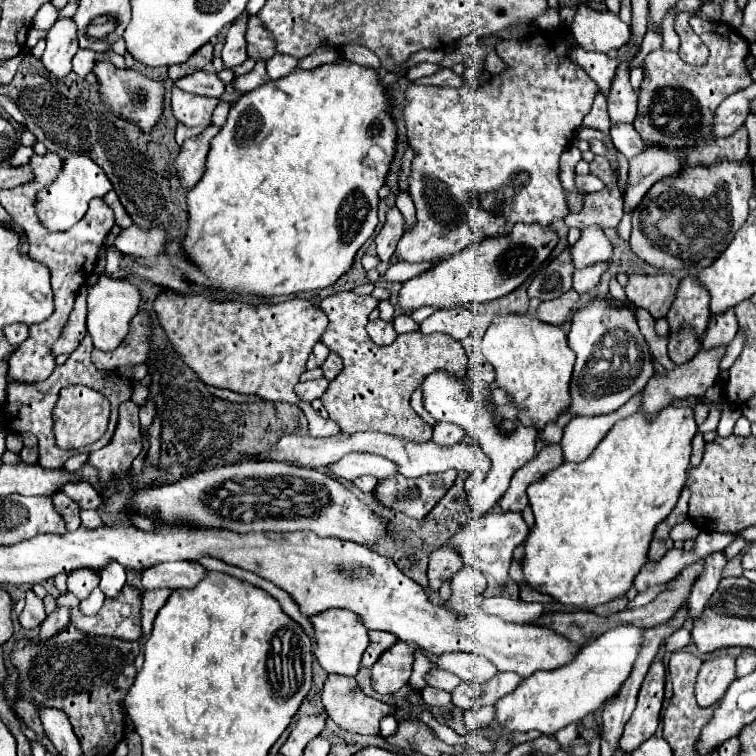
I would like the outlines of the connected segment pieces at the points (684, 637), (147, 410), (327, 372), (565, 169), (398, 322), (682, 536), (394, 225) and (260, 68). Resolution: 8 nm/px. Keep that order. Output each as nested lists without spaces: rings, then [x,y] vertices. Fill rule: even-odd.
[[[682,626],[680,630],[676,630],[676,632],[666,640],[666,650],[668,650],[668,652],[682,650],[688,642],[690,642],[690,630],[688,630],[686,626]]]
[[[148,398],[148,400],[146,400],[146,404],[144,404],[139,411],[141,433],[144,433],[146,430],[148,430],[154,414],[156,414],[156,410],[154,410],[154,402],[152,402],[152,398]]]
[[[330,354],[330,356],[326,358],[326,362],[322,364],[322,370],[324,370],[324,376],[326,376],[328,380],[334,380],[334,378],[342,372],[342,358],[336,356],[336,354]]]
[[[575,147],[566,149],[560,157],[560,182],[568,192],[576,192],[575,166],[582,159],[582,153]]]
[[[402,314],[402,316],[396,316],[396,318],[394,318],[394,330],[396,330],[398,334],[404,334],[404,332],[418,330],[418,324],[416,324],[410,316]]]
[[[684,520],[672,528],[670,538],[672,540],[688,540],[688,538],[696,538],[698,534],[700,534],[700,530],[690,520]]]
[[[392,206],[388,210],[388,214],[386,214],[386,224],[382,226],[382,230],[378,232],[378,236],[374,240],[378,258],[382,262],[390,262],[392,260],[396,244],[398,244],[402,232],[404,232],[404,224],[406,224],[406,220],[404,220],[402,212],[396,206]]]
[[[258,60],[254,69],[248,74],[242,74],[242,76],[236,76],[234,78],[234,88],[242,94],[254,90],[254,88],[259,87],[264,83],[266,77],[266,61]]]

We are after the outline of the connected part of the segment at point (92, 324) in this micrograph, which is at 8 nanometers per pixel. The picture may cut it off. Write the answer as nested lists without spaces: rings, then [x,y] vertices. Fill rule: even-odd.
[[[100,276],[96,286],[88,294],[88,334],[94,340],[94,346],[100,350],[114,350],[120,340],[128,334],[128,324],[136,316],[140,306],[140,290],[130,284],[128,280],[120,278],[110,278],[110,276]]]

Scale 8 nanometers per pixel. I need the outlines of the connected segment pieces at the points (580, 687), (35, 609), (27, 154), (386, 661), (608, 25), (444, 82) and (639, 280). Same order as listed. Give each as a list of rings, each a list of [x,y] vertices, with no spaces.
[[[620,624],[596,638],[592,638],[572,662],[550,672],[534,672],[524,678],[516,692],[504,696],[496,702],[496,718],[508,730],[540,730],[542,734],[554,734],[560,728],[580,722],[584,716],[596,712],[618,694],[626,678],[630,676],[634,662],[644,644],[644,634],[648,628],[636,624]]]
[[[28,590],[26,592],[26,608],[24,608],[24,612],[20,614],[20,624],[24,626],[24,628],[36,628],[36,626],[40,626],[44,620],[46,620],[46,612],[44,612],[44,602],[42,602],[42,598],[38,598],[32,590]]]
[[[20,146],[8,160],[10,166],[17,167],[29,162],[34,151],[31,147]]]
[[[398,642],[372,666],[372,688],[380,694],[394,694],[408,684],[414,662],[414,644]]]
[[[580,6],[568,34],[574,36],[584,50],[608,52],[622,48],[630,40],[630,24],[612,12],[596,12]]]
[[[444,68],[444,70],[440,70],[440,72],[436,72],[436,74],[428,76],[428,78],[420,78],[420,80],[416,80],[416,84],[426,84],[426,86],[450,86],[450,88],[460,88],[460,86],[464,86],[466,82],[464,82],[464,78],[462,78],[462,76],[458,76],[458,74],[456,74],[456,72],[452,72],[450,68]]]
[[[669,274],[632,275],[626,284],[626,296],[634,306],[646,308],[654,318],[666,316],[680,278]]]

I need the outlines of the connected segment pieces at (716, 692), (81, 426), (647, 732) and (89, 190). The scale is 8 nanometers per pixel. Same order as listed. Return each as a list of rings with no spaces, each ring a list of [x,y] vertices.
[[[720,656],[706,660],[698,674],[696,682],[696,700],[700,706],[708,706],[722,698],[728,686],[736,680],[736,658],[734,656]]]
[[[80,384],[63,389],[53,410],[53,433],[56,444],[62,450],[74,450],[96,442],[106,432],[108,416],[110,416],[110,402],[102,392]]]
[[[660,660],[652,662],[640,692],[638,692],[638,704],[632,712],[630,720],[624,726],[624,734],[620,738],[620,748],[626,752],[636,750],[644,740],[648,740],[660,720],[660,708],[664,700],[664,664]]]
[[[88,154],[70,156],[64,160],[64,168],[62,168],[60,176],[56,178],[56,182],[52,182],[40,196],[36,196],[40,222],[52,232],[70,228],[84,216],[84,212],[88,210],[88,202],[92,198],[106,196],[110,190],[114,190],[114,188],[112,188],[112,182],[108,180],[106,172]]]

